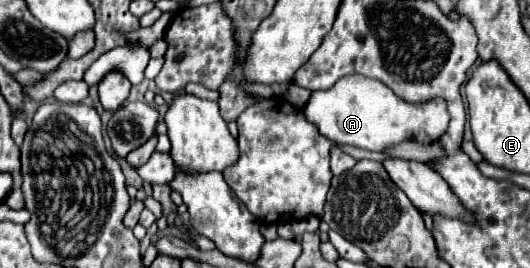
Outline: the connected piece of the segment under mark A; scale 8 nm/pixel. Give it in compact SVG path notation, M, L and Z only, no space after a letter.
M363 75L341 77L331 89L313 91L303 115L319 127L319 133L331 143L353 145L367 151L383 151L385 147L407 141L417 133L439 139L449 123L447 105L443 99L429 101L425 105L409 105L381 81L367 79Z

